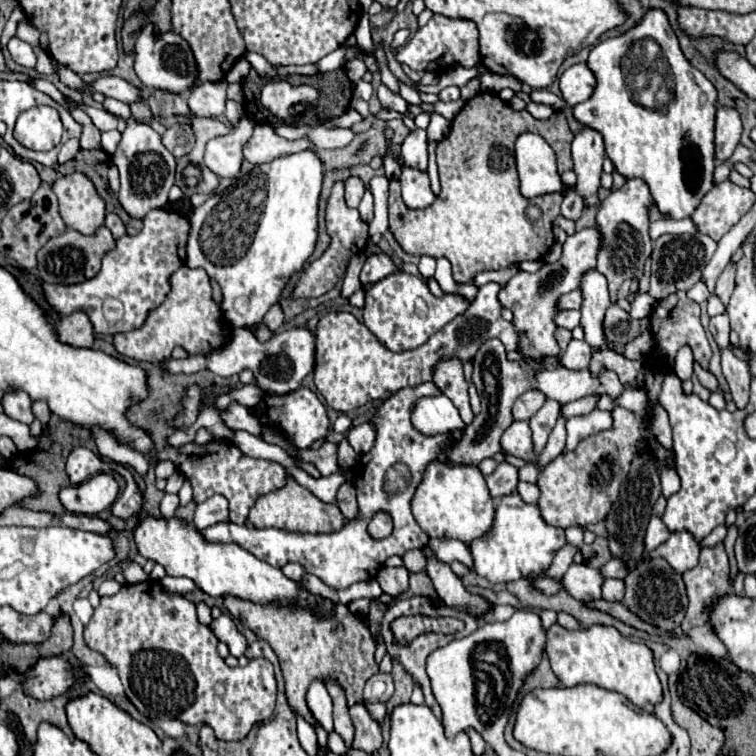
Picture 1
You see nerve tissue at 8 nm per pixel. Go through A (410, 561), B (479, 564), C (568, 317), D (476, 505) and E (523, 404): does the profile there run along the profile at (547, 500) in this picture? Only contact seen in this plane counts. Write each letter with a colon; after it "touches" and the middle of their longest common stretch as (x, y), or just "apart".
A: apart
B: touches (546, 521)
C: apart
D: apart
E: apart

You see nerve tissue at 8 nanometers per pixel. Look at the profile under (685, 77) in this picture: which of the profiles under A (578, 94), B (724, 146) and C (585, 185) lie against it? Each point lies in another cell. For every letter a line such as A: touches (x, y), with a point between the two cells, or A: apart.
A: touches (594, 87)
B: touches (714, 133)
C: touches (600, 134)

